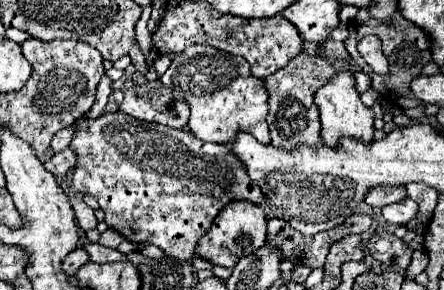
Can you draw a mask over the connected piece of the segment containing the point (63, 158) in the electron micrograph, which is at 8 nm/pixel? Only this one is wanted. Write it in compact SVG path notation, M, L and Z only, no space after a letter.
M64 148L62 152L54 154L54 158L50 158L44 166L48 172L56 174L56 176L64 176L68 172L72 172L78 164L78 154L72 148Z

